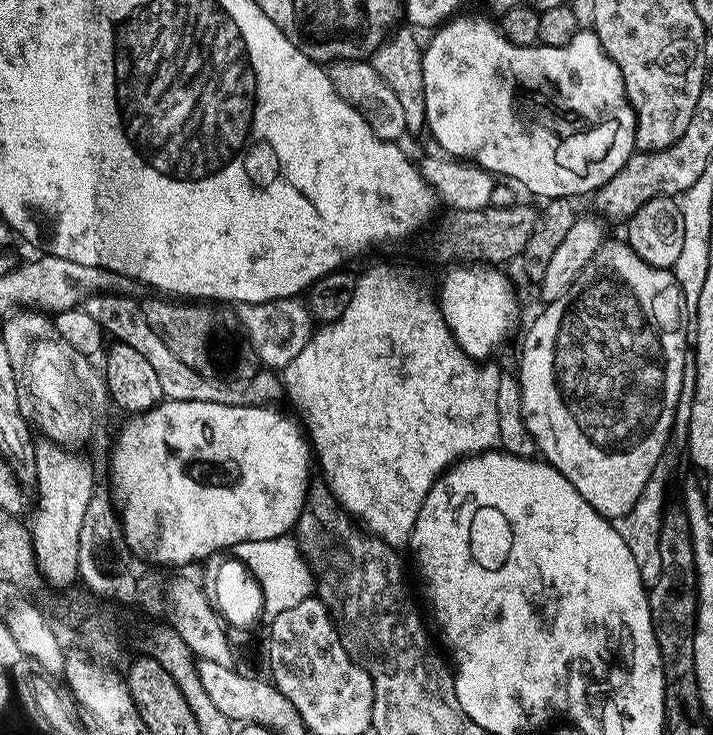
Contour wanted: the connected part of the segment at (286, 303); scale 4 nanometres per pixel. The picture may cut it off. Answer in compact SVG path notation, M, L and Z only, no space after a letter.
M294 296L257 304L238 304L235 305L234 315L244 329L257 361L268 370L282 370L290 366L290 362L302 354L314 331L311 310L303 299Z

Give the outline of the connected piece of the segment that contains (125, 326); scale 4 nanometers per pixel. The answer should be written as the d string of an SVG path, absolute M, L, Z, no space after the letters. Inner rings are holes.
M101 290L89 295L82 307L86 314L90 314L90 318L94 318L100 323L100 327L113 341L134 346L134 350L138 350L138 354L142 354L142 358L146 358L146 362L150 362L154 374L158 374L158 382L162 385L162 390L167 399L185 400L186 402L268 406L276 402L279 396L282 396L279 387L276 387L277 389L264 388L264 384L270 383L273 376L273 373L268 370L257 371L256 375L243 381L239 386L229 386L225 381L209 379L209 377L200 376L194 370L190 370L190 366L186 366L186 362L181 362L170 351L170 346L166 346L166 342L162 342L162 338L158 338L158 334L154 334L154 330L150 330L150 322L146 322L139 303L135 299L132 301L132 299L133 297L128 294Z

